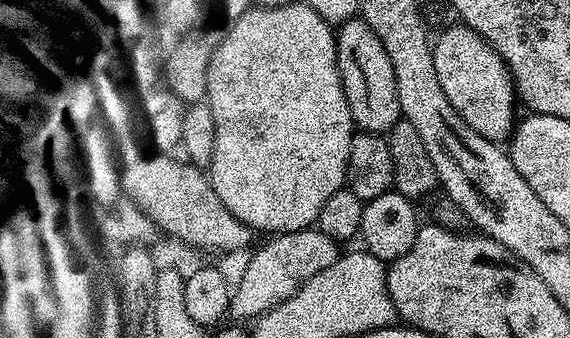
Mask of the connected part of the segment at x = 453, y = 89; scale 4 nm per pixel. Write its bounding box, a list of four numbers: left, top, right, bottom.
[432,22,518,141]

